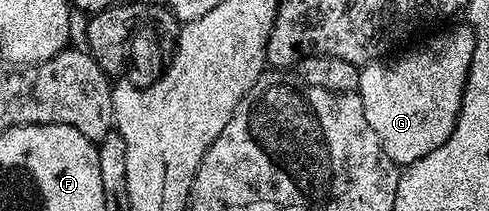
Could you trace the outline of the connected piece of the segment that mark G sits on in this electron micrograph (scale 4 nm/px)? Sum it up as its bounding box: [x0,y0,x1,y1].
[355,24,473,168]

